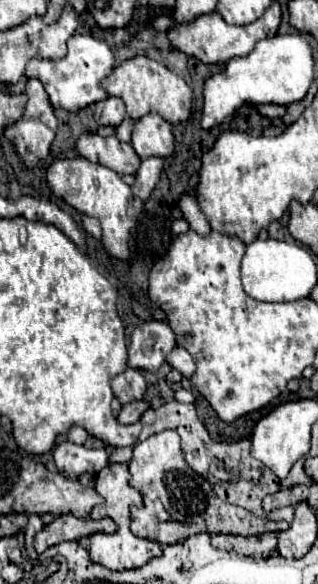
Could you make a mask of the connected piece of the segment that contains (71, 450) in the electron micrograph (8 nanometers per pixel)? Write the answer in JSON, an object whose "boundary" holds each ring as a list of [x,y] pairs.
{"boundary":[[[62,442],[54,448],[54,462],[60,472],[68,476],[80,476],[82,472],[98,474],[108,464],[106,450],[102,448],[84,448],[74,442]]]}

